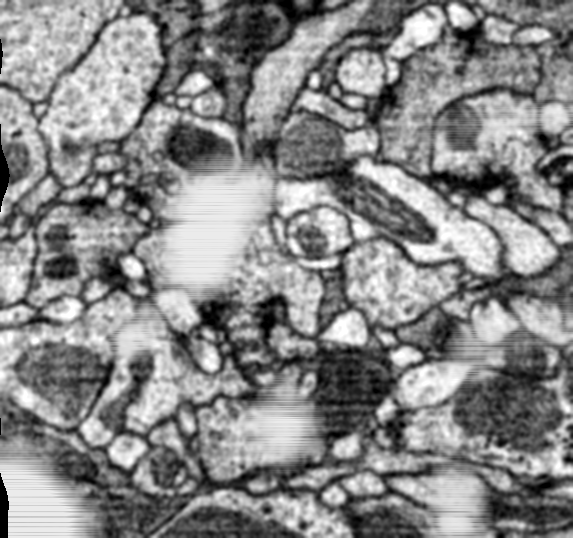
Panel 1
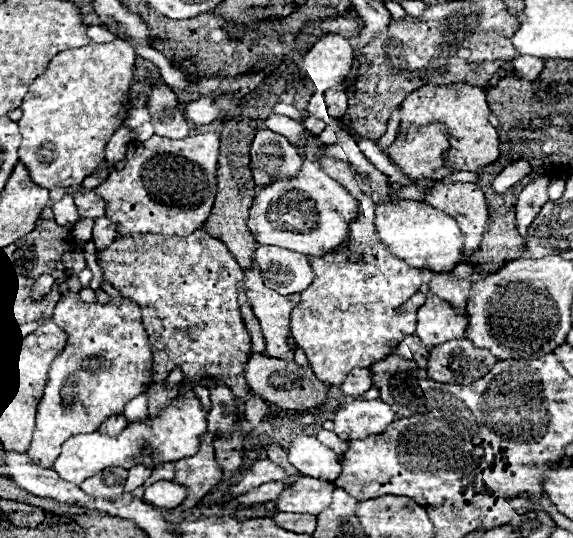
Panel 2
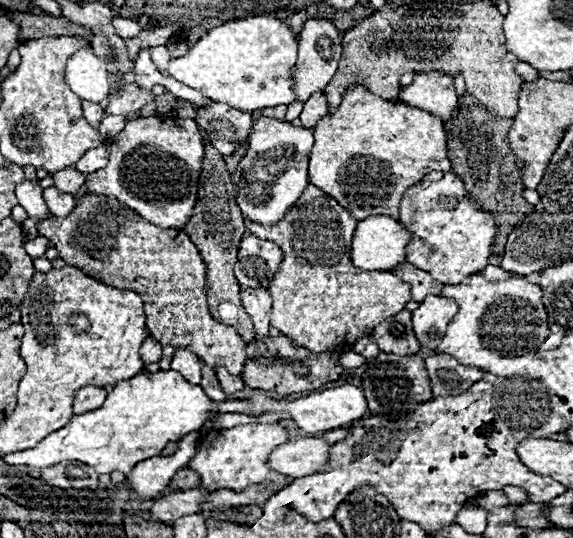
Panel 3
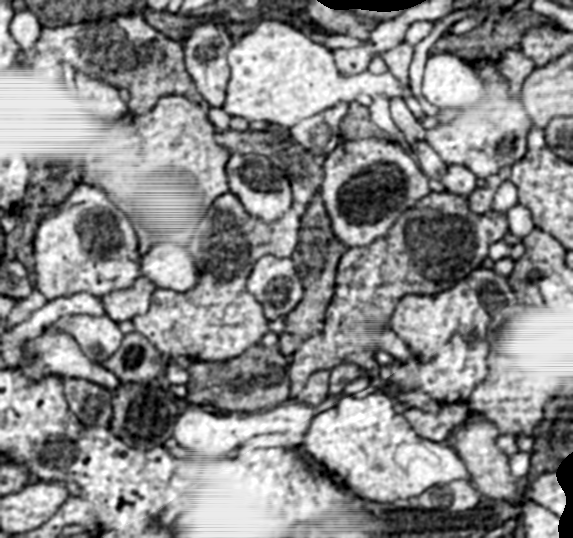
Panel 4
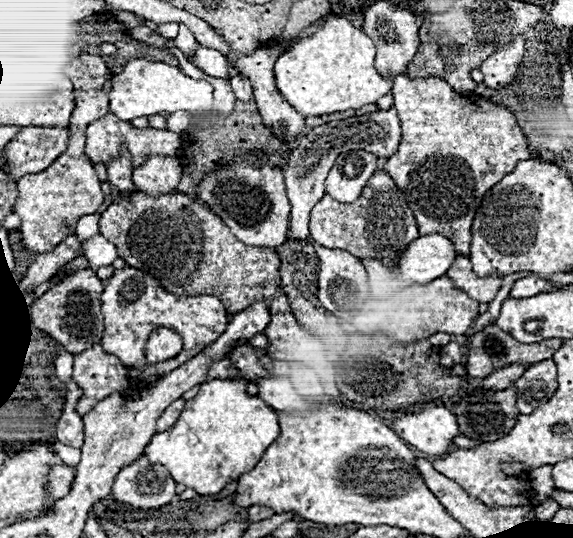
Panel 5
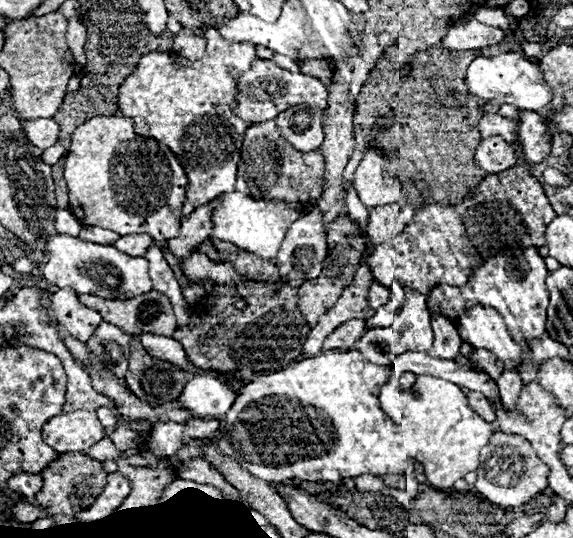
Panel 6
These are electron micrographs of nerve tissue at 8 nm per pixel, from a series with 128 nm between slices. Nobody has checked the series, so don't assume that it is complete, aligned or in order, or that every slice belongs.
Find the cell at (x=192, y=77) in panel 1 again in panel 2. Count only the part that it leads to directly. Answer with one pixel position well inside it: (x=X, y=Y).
(x=138, y=116)

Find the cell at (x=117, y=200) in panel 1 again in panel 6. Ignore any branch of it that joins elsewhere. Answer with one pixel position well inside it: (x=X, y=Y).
(x=494, y=155)

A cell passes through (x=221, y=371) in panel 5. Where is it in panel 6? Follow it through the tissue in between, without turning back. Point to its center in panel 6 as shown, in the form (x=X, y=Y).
(x=445, y=345)

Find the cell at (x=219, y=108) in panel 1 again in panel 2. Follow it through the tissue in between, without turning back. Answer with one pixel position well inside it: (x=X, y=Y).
(x=168, y=120)

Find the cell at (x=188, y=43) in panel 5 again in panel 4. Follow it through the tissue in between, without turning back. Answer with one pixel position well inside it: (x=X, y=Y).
(x=398, y=66)

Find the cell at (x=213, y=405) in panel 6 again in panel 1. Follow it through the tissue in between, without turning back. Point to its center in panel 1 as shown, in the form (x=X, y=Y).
(x=430, y=384)

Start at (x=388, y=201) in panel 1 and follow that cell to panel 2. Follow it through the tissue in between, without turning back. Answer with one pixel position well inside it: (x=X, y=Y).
(x=312, y=215)

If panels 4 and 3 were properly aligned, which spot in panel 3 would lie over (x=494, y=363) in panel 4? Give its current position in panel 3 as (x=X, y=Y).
(x=14, y=340)

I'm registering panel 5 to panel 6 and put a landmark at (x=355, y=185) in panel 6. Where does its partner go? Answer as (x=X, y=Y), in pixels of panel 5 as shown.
(x=296, y=229)

